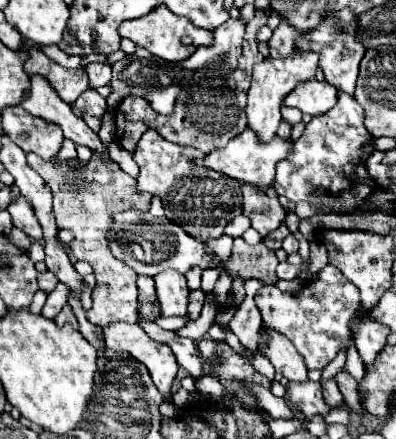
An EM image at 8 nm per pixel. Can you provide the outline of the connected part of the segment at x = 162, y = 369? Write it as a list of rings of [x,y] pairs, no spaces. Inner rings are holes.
[[[125,321],[111,323],[103,333],[105,345],[109,349],[127,351],[149,369],[153,383],[163,395],[167,395],[163,399],[169,403],[171,385],[177,377],[177,361],[171,347],[149,339],[149,335],[141,329],[139,323],[125,323]]]

